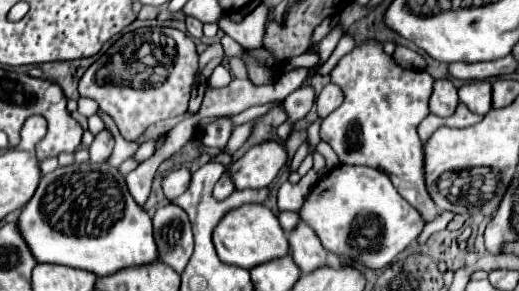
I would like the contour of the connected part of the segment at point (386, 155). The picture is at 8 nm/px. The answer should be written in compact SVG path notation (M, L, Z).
M365 43L351 53L343 55L339 63L333 67L331 83L339 85L345 99L339 109L335 109L329 117L321 121L321 139L333 147L339 161L345 165L365 165L379 169L389 175L395 189L403 199L407 199L425 221L431 221L437 217L437 207L431 201L425 183L423 183L423 145L417 135L417 125L429 115L429 97L433 91L433 77L425 71L411 71L399 67L393 57L383 53L383 47L379 43Z

